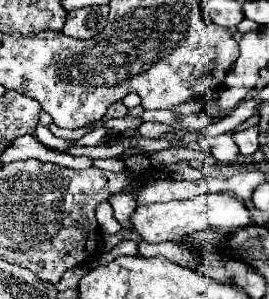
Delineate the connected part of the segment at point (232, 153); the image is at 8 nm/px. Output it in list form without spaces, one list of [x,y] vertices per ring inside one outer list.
[[[222,134],[222,136],[214,136],[214,138],[198,136],[198,144],[204,150],[210,150],[214,154],[214,158],[220,162],[228,162],[238,156],[238,148],[234,146],[234,140],[230,134]]]

